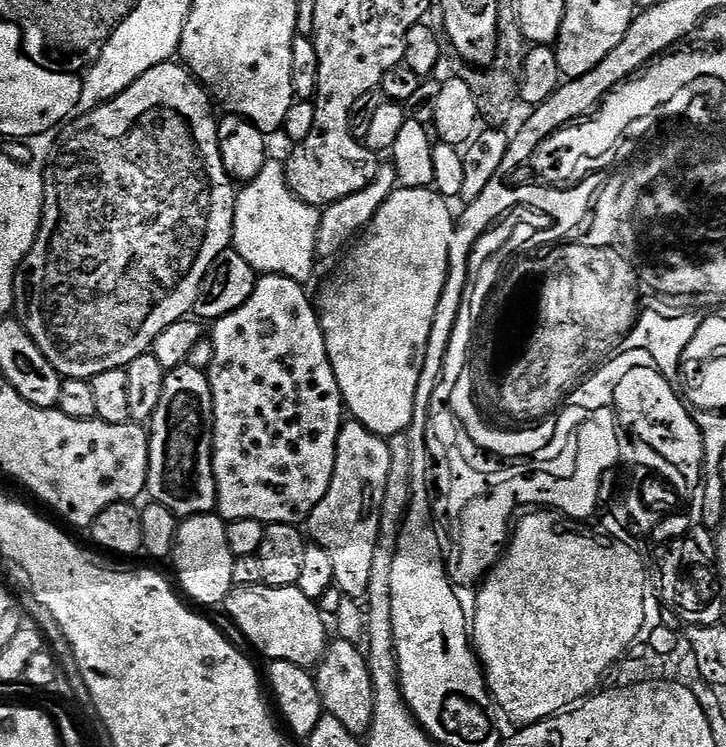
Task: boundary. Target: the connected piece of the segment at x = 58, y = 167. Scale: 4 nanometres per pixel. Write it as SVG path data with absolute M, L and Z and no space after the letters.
M169 62L146 70L142 78L126 86L126 90L119 92L113 100L91 108L86 115L75 117L59 129L44 170L44 213L40 229L30 254L26 254L24 259L22 278L17 279L16 290L22 304L24 300L29 334L59 370L61 377L88 382L106 370L127 369L134 358L145 355L153 347L168 326L187 317L195 309L198 290L202 286L202 278L206 278L206 270L210 270L210 262L230 247L238 188L222 162L218 138L220 126L217 113L212 113L212 104L213 97L191 70L183 63Z

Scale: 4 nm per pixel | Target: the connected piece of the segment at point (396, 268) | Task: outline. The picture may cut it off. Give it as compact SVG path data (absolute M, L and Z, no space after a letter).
M397 186L393 192L378 206L374 218L367 228L360 233L358 239L347 249L343 257L344 265L336 272L336 277L320 292L318 300L318 315L320 328L324 332L326 354L332 363L334 378L338 378L340 393L344 399L345 409L350 413L351 419L366 426L376 436L385 438L407 431L412 424L414 414L414 398L418 390L418 378L426 358L426 346L430 342L430 326L434 326L434 314L438 310L438 298L442 298L442 286L446 286L448 277L448 259L450 258L450 238L454 227L454 212L448 209L449 201L431 187L408 188Z

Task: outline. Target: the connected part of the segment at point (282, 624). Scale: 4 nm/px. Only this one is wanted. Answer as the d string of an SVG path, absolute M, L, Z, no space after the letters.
M259 582L233 587L224 600L223 607L228 608L228 616L240 627L240 632L260 652L268 655L269 661L285 660L299 664L301 668L311 669L320 663L330 636L324 633L324 620L320 617L317 601L306 598L300 588L272 588L271 585Z

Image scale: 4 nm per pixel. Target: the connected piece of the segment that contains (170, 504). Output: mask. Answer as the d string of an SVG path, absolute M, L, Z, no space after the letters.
M183 362L176 368L167 369L162 386L162 402L158 402L158 410L154 410L150 421L150 439L148 441L148 486L147 495L155 503L166 506L177 518L187 518L190 516L207 516L217 511L216 506L216 479L214 478L214 466L212 465L212 391L208 376L201 369Z

